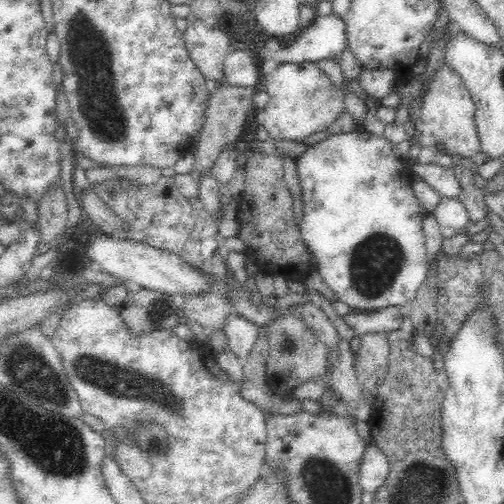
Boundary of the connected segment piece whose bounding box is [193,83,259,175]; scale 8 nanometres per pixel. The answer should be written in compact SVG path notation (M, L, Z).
M226 83L212 84L211 93L209 94L208 106L205 108L204 124L201 128L200 140L196 142L194 149L195 164L194 167L202 175L211 174L212 165L222 154L226 144L234 144L244 132L244 124L250 116L250 112L256 109L252 98L257 93L259 87L232 86Z

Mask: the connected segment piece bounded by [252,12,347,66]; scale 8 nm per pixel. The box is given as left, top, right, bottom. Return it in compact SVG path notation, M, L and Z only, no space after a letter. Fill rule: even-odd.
M331 12L329 15L320 15L312 21L309 27L302 29L290 40L276 40L268 38L265 42L258 42L252 54L262 60L274 60L278 66L282 64L314 63L316 60L334 59L340 56L347 45L347 28L343 20Z

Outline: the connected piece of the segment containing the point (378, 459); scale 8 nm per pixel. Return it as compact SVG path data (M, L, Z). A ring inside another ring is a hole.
M370 442L361 456L359 481L363 491L374 494L384 484L389 473L389 462L386 455Z

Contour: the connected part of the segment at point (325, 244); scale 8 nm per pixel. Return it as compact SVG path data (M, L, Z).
M366 130L360 132L348 132L329 135L325 140L308 146L306 151L295 159L296 172L300 178L300 192L303 200L303 217L299 227L302 240L308 246L309 252L318 259L318 272L328 285L338 301L344 302L355 312L374 312L387 307L409 307L416 299L417 292L427 278L429 270L428 256L426 256L426 241L422 231L422 218L428 213L424 206L420 204L412 188L412 176L408 176L406 159L400 159L394 154L393 144L383 136L378 136Z

